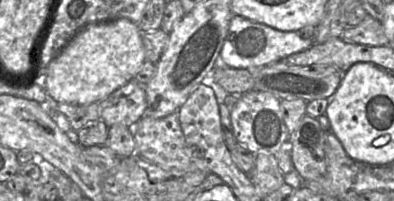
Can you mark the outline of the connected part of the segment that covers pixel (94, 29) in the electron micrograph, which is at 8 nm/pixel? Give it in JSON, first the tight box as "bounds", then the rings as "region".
{"bounds":[45,18,145,103],"region":[[[126,18],[89,24],[80,29],[45,68],[46,93],[57,103],[101,102],[134,79],[145,61],[142,32]]]}

